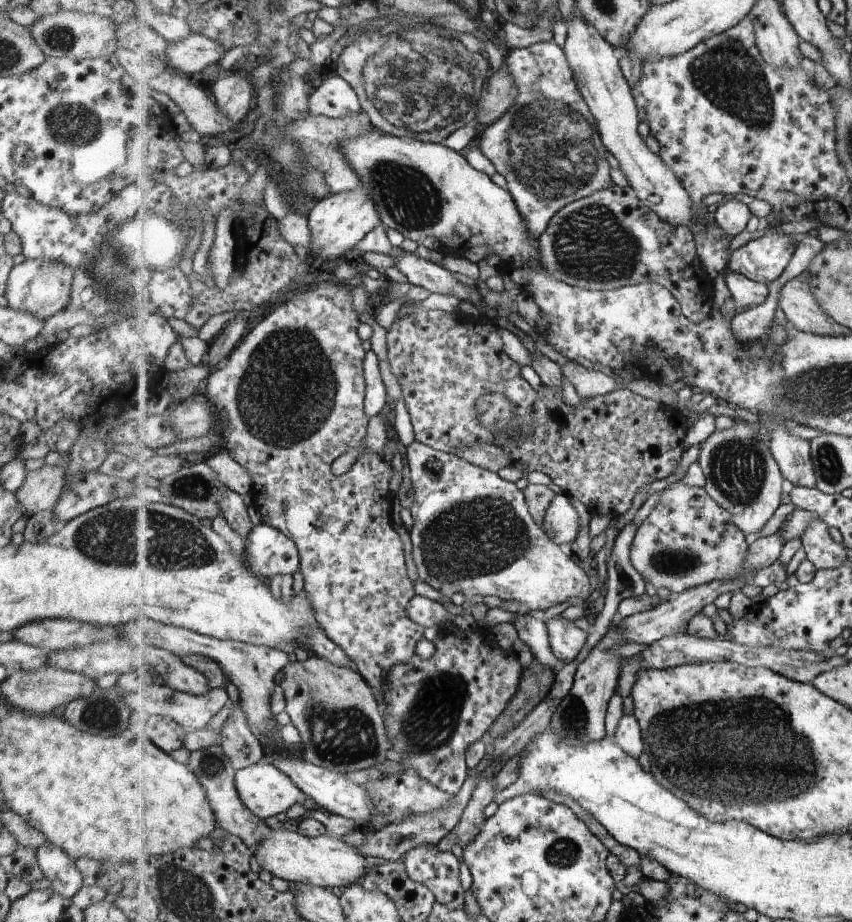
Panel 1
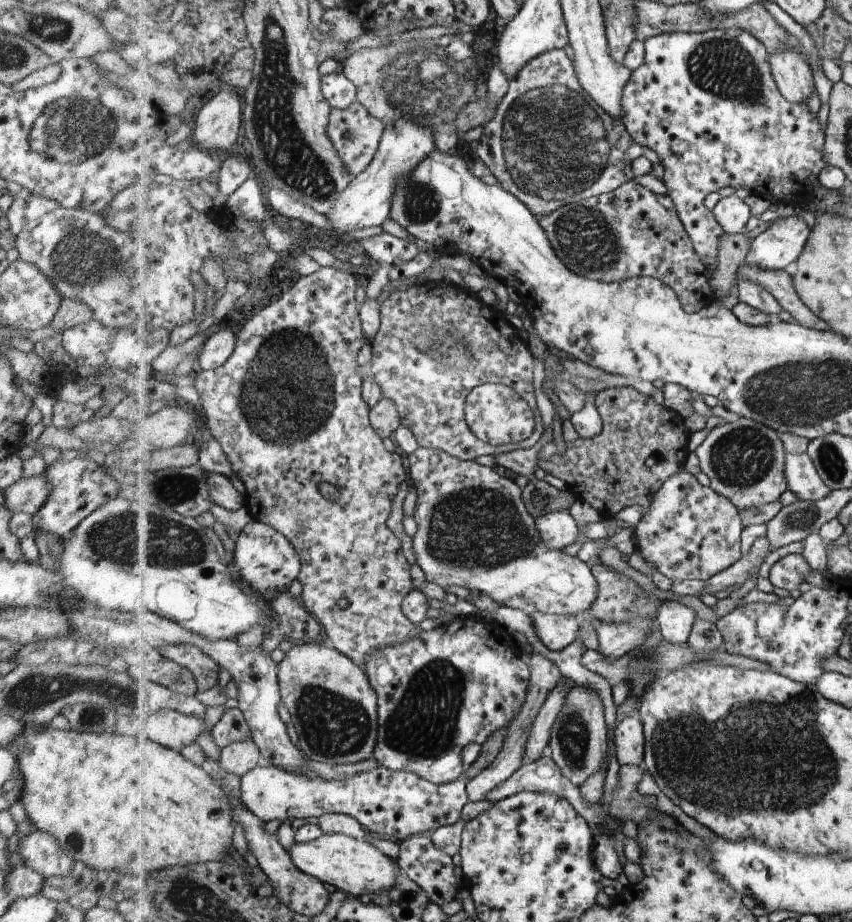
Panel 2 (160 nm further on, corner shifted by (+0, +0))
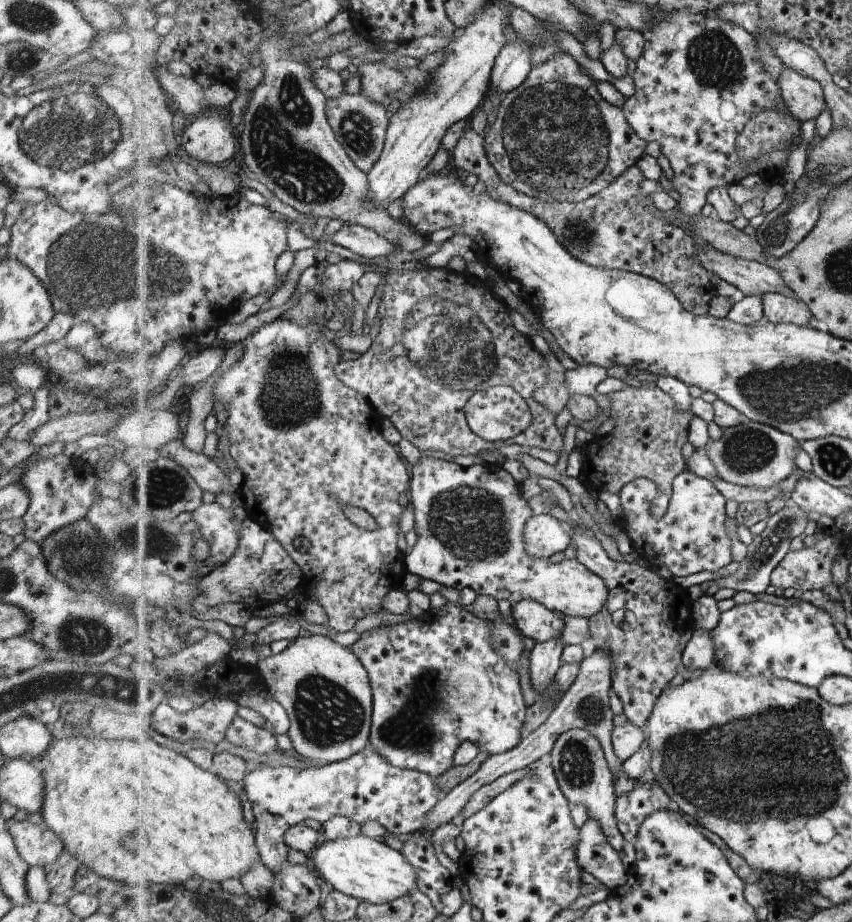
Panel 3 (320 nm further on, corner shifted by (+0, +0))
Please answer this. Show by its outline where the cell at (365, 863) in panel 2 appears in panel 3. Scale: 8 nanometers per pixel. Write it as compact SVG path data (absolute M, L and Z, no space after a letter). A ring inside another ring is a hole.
M363 834L354 839L339 839L335 842L323 840L307 857L308 863L321 879L330 882L335 889L376 905L406 897L419 884L418 870L401 850L394 850Z

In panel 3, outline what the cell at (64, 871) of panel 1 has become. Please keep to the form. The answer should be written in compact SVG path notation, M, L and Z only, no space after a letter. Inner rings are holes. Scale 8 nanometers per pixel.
M11 817L4 820L4 823L19 856L29 867L47 866L63 852L62 843L43 822L31 826L24 821L13 820Z

